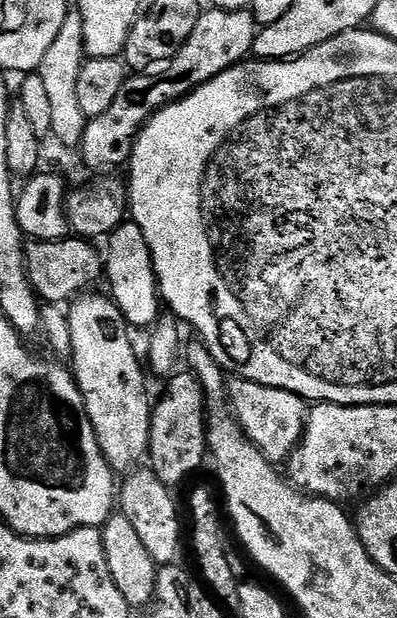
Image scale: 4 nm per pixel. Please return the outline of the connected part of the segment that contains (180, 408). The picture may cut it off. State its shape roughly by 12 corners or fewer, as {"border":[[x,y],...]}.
{"border":[[169,377],[150,414],[149,467],[167,486],[208,456],[206,395]]}

